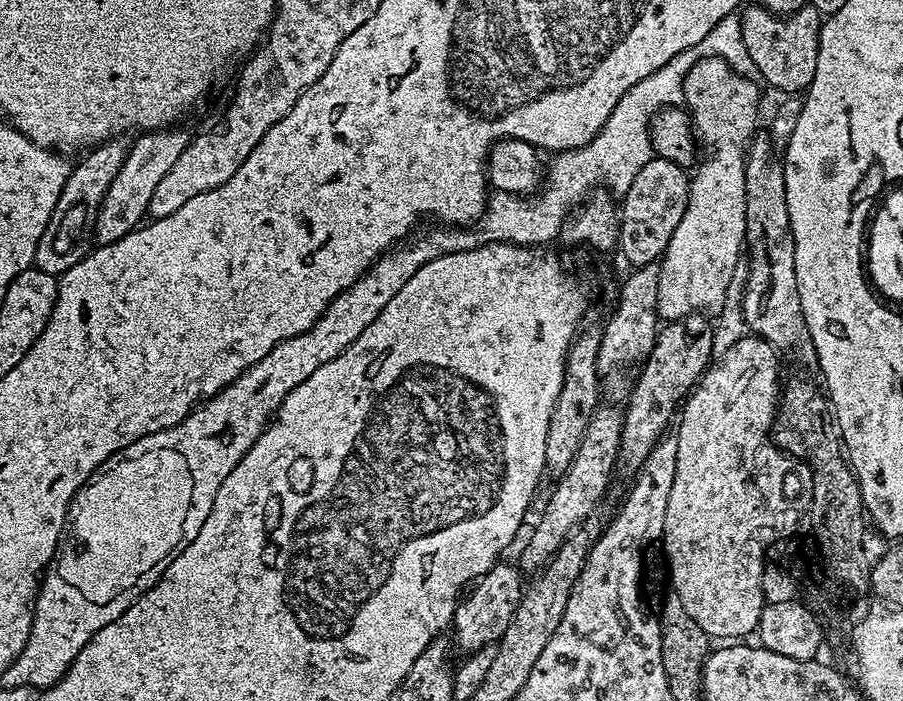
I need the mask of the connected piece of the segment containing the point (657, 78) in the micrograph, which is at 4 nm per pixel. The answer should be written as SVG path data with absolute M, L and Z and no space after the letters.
M688 48L670 58L666 66L654 70L654 74L642 78L642 82L630 86L630 90L618 98L618 106L614 106L610 118L606 118L602 130L598 130L593 140L581 148L557 152L551 157L552 164L550 160L546 179L535 194L516 196L512 192L493 191L484 205L484 212L474 224L476 236L480 236L480 245L501 242L548 246L553 243L551 240L555 236L557 239L563 233L565 220L589 194L607 190L613 197L623 198L634 183L638 170L642 170L642 166L646 166L646 162L653 158L649 120L661 108L670 108L683 101L684 79L697 59L697 49Z

